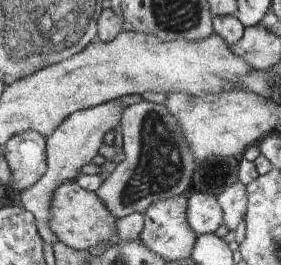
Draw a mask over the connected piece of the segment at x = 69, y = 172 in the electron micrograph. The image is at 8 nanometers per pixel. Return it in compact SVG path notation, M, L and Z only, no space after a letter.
M116 99L79 110L65 118L59 128L46 137L47 164L45 174L31 188L22 190L16 196L17 202L35 215L36 226L40 232L39 236L44 242L55 243L60 241L51 227L52 198L56 194L56 189L59 189L64 182L76 180L81 175L81 168L85 164L89 164L100 152L101 145L104 144L103 136L109 130L119 128L124 118L125 109L126 107L122 106Z

